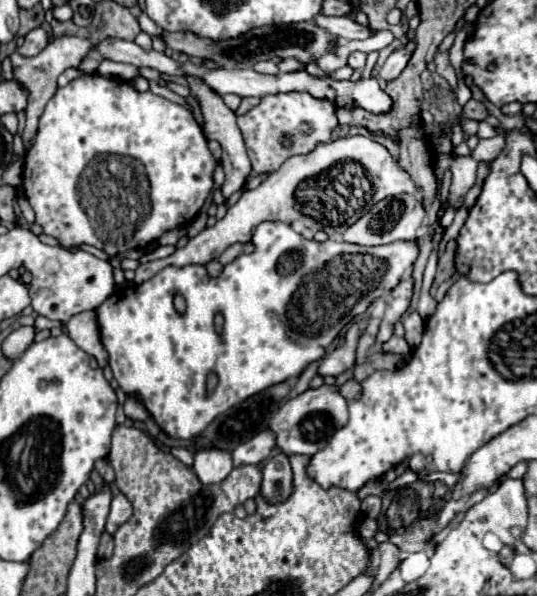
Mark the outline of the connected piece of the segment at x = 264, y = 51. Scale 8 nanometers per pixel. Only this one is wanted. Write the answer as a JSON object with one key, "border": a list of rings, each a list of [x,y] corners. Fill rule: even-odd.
{"border":[[[301,21],[301,23],[293,23],[293,25],[281,25],[281,27],[251,29],[243,37],[237,37],[231,41],[221,41],[221,43],[203,41],[203,39],[195,37],[193,33],[165,33],[163,39],[165,39],[167,47],[173,51],[187,53],[187,55],[193,55],[197,59],[211,59],[225,69],[249,69],[257,61],[265,61],[271,57],[281,57],[281,59],[295,57],[303,63],[311,63],[329,51],[327,41],[331,41],[329,33],[311,21]]]}

